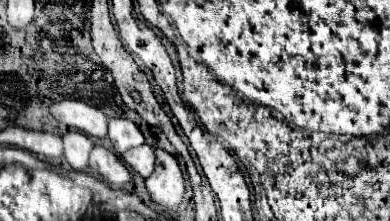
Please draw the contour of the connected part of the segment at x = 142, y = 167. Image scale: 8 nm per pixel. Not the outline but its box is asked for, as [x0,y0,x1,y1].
[123,144,155,178]

